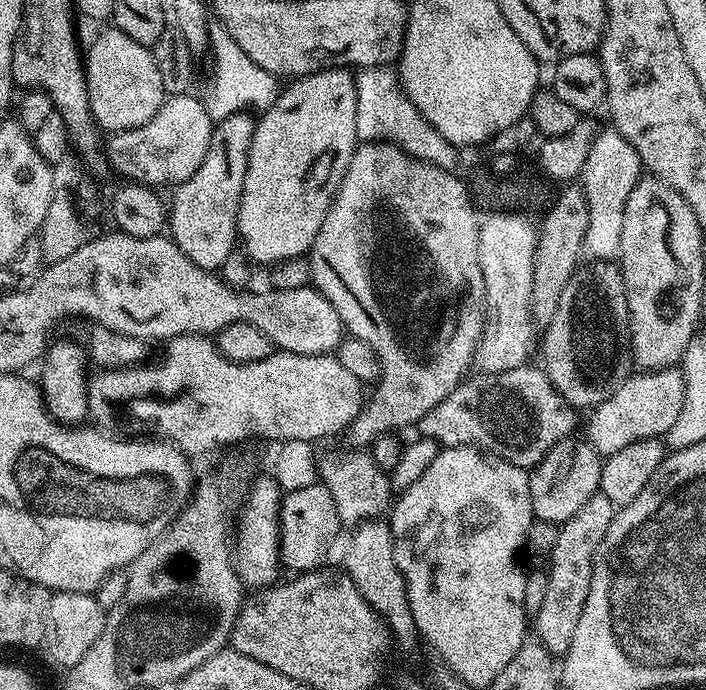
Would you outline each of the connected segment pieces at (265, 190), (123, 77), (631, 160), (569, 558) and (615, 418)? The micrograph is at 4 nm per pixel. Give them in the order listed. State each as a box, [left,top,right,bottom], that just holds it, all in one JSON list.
[[236,67,356,266],[83,27,166,134],[579,126,643,261],[534,494,614,657],[587,367,684,457]]

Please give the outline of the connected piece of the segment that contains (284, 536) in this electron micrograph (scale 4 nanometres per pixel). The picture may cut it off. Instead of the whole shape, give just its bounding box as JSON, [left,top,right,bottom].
[280,482,342,574]

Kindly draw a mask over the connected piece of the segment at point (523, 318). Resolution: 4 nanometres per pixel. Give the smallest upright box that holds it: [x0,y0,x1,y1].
[474,210,538,372]

